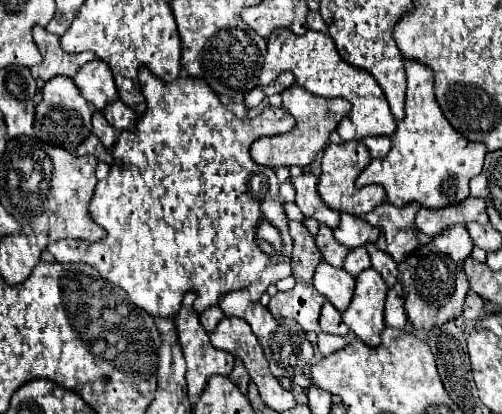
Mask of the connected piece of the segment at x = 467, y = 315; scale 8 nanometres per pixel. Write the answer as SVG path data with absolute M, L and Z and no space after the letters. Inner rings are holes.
M468 291L466 299L464 299L462 317L464 319L476 319L482 313L482 307L484 307L484 299L480 299L480 295L474 295L474 291Z

